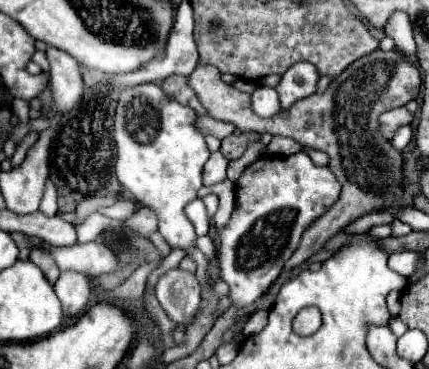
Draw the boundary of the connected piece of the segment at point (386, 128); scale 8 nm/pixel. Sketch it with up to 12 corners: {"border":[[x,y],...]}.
{"border":[[405,106],[380,117],[380,133],[390,141],[394,131],[410,124],[413,114]]}

